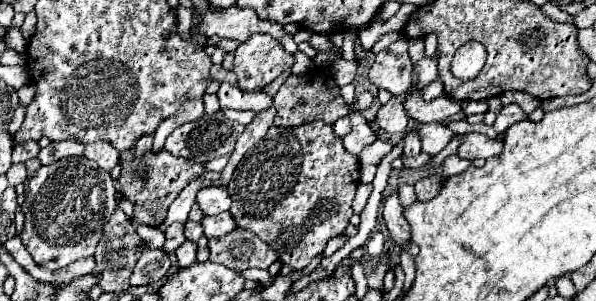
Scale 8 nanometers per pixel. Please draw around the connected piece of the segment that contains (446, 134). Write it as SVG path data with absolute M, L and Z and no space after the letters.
M425 123L425 125L421 125L423 151L429 153L431 157L437 155L453 137L455 137L455 133L449 127L441 125L441 123Z

